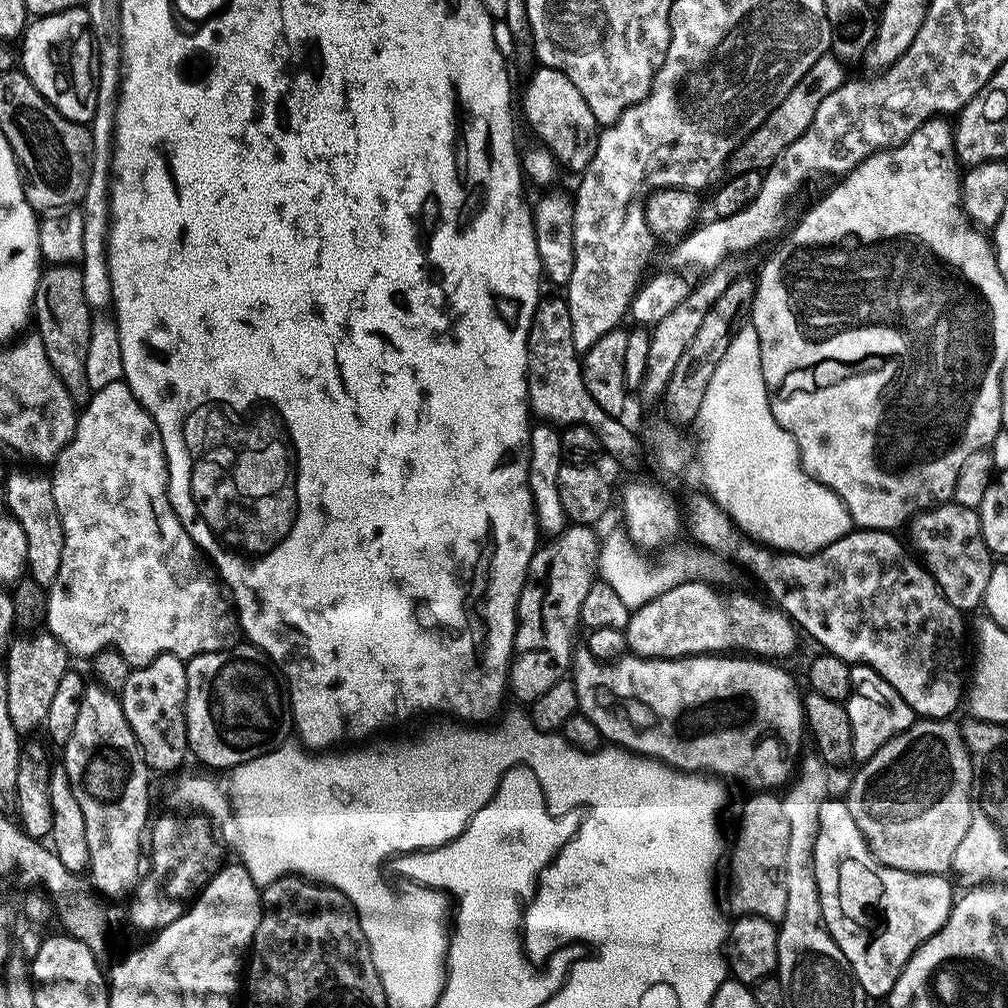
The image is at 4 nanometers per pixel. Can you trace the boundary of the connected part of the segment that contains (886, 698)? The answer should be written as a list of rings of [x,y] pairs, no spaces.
[[[853,663],[852,669],[852,694],[846,701],[846,707],[853,730],[853,761],[863,762],[868,760],[890,738],[902,734],[914,722],[914,713],[910,705],[894,690],[894,686],[882,678],[872,667],[865,664]]]

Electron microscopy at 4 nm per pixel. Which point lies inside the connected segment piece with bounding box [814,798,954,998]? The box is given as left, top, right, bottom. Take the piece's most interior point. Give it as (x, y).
(879, 916)

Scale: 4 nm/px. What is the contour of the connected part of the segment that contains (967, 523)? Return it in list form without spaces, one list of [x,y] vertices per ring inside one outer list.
[[[945,502],[916,513],[910,529],[920,551],[919,559],[936,579],[942,594],[954,607],[968,610],[985,603],[990,578],[994,575],[994,557],[982,538],[979,511],[956,503]]]

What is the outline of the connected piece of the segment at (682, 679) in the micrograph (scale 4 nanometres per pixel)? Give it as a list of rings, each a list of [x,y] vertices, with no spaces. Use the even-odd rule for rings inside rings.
[[[580,646],[572,657],[570,679],[578,690],[579,711],[598,726],[605,741],[653,756],[684,772],[705,770],[726,778],[737,776],[752,790],[776,790],[779,784],[789,783],[802,752],[800,743],[806,740],[802,692],[796,689],[791,674],[776,665],[779,663],[764,658],[739,660],[736,656],[701,654],[676,660],[645,660],[625,654],[609,662],[596,658],[587,646]]]

